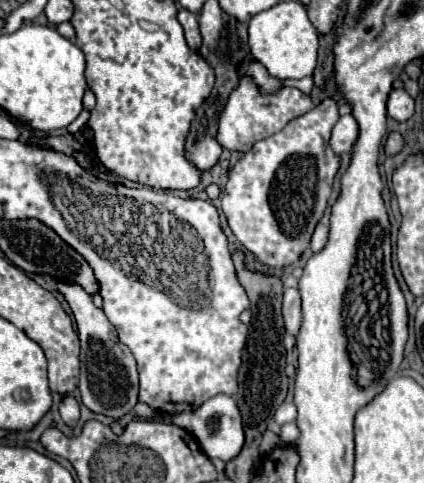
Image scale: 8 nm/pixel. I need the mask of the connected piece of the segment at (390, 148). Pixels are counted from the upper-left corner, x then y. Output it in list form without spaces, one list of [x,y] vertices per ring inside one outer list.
[[[390,132],[388,140],[386,140],[386,146],[384,146],[384,152],[386,152],[386,156],[394,156],[402,150],[402,146],[404,146],[402,136],[398,132]]]

